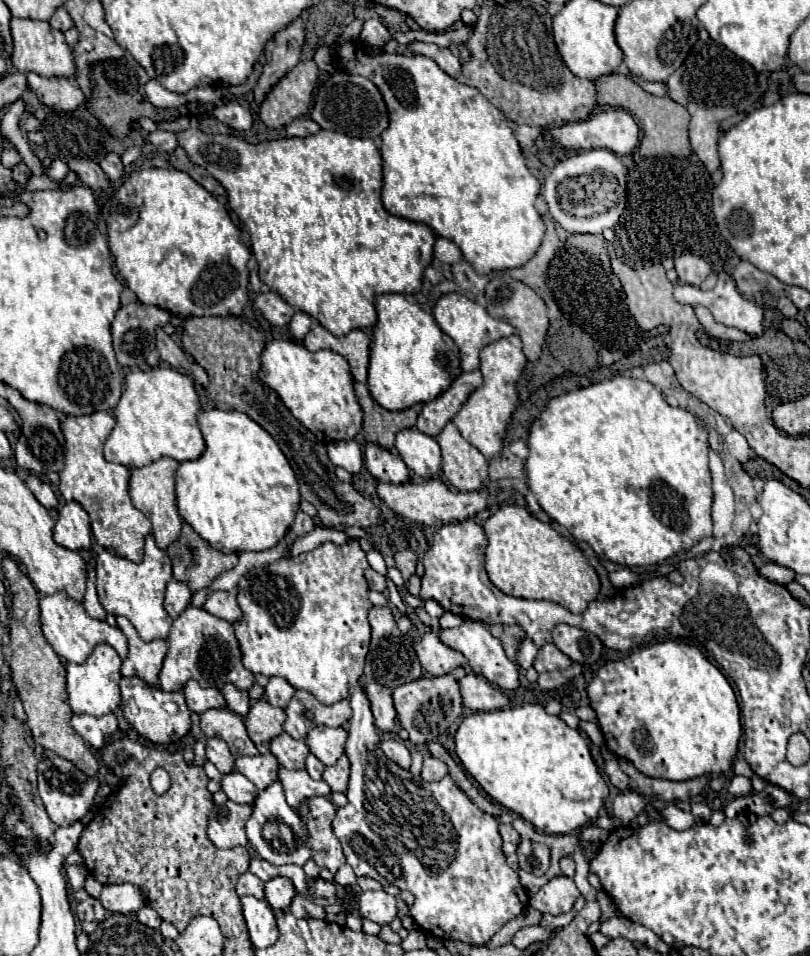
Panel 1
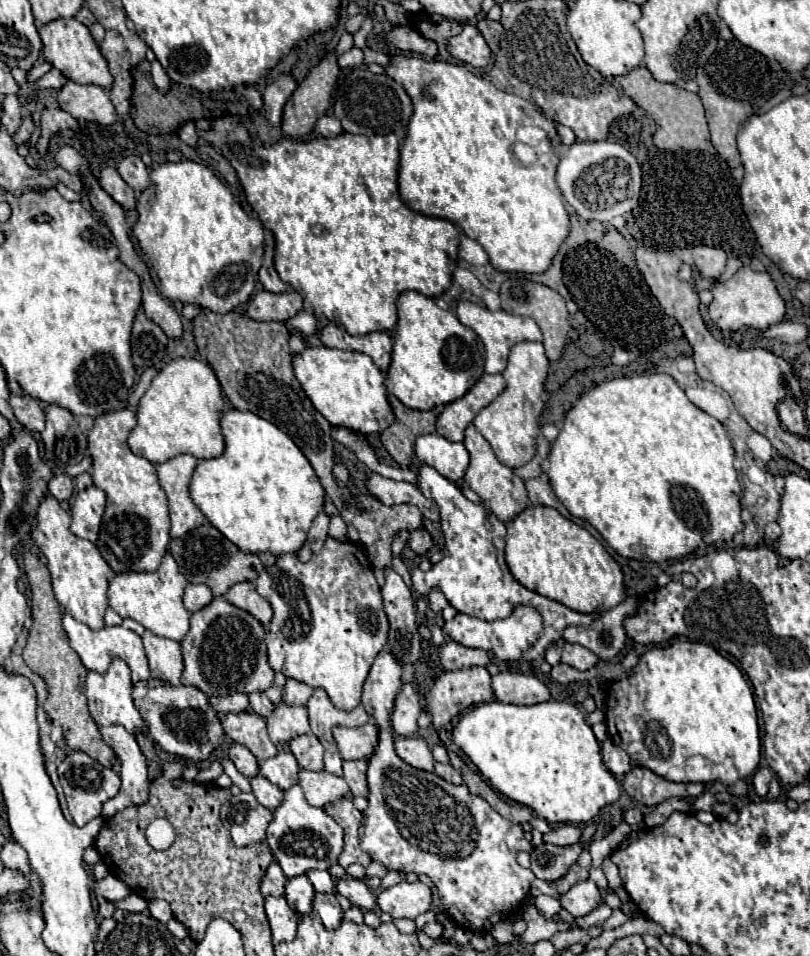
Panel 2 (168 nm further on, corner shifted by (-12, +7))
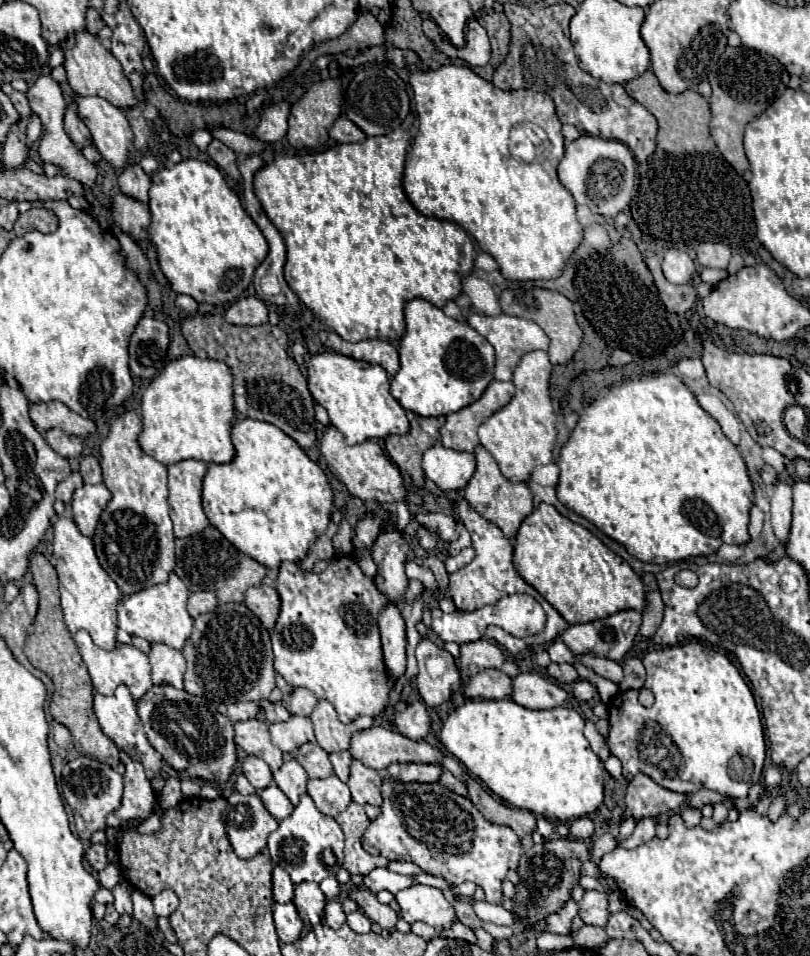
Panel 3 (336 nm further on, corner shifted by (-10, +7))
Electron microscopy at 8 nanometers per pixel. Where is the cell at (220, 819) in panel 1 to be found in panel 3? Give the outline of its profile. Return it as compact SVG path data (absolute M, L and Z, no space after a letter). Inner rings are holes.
M234 792L222 812L228 840L240 858L252 858L266 848L266 838L278 828L276 818L262 806L256 794L242 796Z

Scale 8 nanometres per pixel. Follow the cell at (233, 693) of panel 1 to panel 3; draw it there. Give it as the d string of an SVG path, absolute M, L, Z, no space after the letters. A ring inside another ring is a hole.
M260 700L258 706L260 706L260 710L264 712L264 718L266 718L268 722L284 722L284 720L290 718L290 712L288 712L286 706L282 706L282 704L274 704L274 702L270 702L270 700Z

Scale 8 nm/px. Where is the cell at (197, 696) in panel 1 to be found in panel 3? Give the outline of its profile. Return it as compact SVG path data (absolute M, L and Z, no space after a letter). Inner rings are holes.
M236 702L236 704L220 704L218 712L228 716L232 722L238 722L238 720L256 718L260 714L260 708L254 702Z

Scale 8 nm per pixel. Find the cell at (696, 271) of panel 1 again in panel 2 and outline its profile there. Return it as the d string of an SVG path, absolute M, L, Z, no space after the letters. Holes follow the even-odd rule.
M696 246L692 250L696 268L706 278L718 278L726 268L726 252L722 248L710 246Z

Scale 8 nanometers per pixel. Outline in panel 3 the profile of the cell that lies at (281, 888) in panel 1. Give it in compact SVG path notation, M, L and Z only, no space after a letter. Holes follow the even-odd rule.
M296 884L294 886L294 906L298 908L298 914L308 920L312 926L322 922L326 896L318 888L318 884Z

